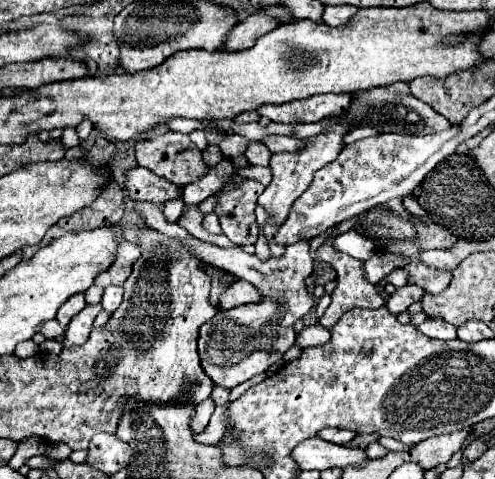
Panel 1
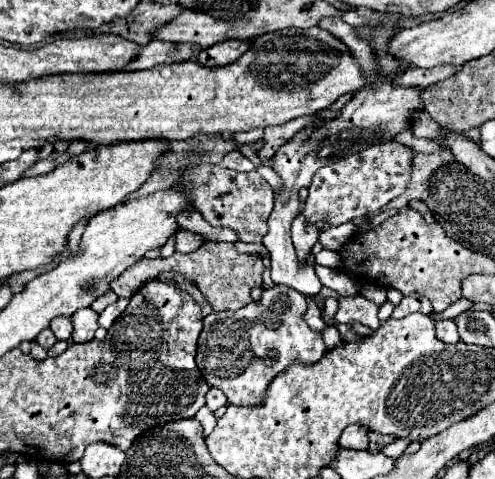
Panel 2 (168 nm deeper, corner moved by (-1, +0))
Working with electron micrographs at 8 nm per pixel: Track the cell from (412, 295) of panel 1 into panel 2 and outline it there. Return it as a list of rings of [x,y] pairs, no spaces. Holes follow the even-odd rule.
[[[414,293],[414,295],[404,297],[404,299],[396,305],[392,317],[394,317],[394,319],[402,319],[402,317],[406,317],[408,313],[414,313],[414,311],[424,313],[424,315],[430,315],[430,313],[432,313],[432,305],[430,305],[430,301],[428,301],[424,295]]]

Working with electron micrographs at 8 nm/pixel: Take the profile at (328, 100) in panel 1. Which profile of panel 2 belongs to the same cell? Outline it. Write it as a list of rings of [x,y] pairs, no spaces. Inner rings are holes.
[[[438,65],[438,69],[406,69],[404,73],[396,75],[392,83],[404,85],[404,87],[426,87],[436,81],[448,79],[458,69],[462,69],[462,65]]]

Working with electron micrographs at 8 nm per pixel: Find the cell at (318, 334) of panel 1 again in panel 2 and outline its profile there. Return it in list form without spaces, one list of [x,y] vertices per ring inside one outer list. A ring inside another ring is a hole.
[[[328,325],[328,327],[324,327],[322,331],[322,339],[326,341],[326,347],[328,349],[332,349],[332,347],[336,347],[340,341],[342,341],[342,337],[340,337],[340,333],[338,333],[338,329],[336,327],[332,327],[332,325]]]

